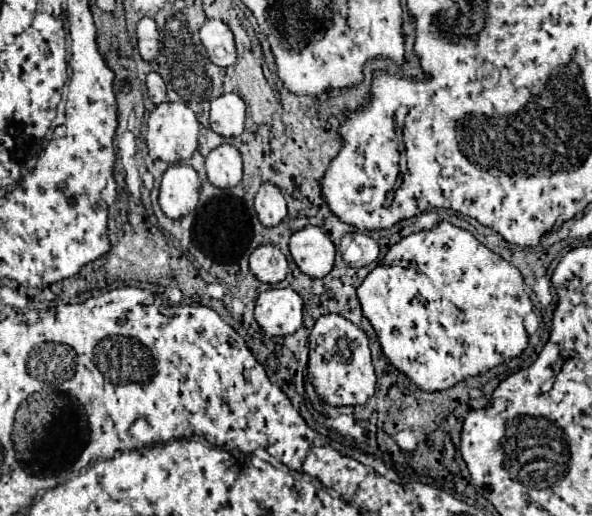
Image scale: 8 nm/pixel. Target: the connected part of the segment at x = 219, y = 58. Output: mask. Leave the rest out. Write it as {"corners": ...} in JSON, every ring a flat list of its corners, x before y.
{"corners":[[207,20,201,28,201,42,207,48,209,60,217,66,235,64,235,40,231,28,223,20]]}

